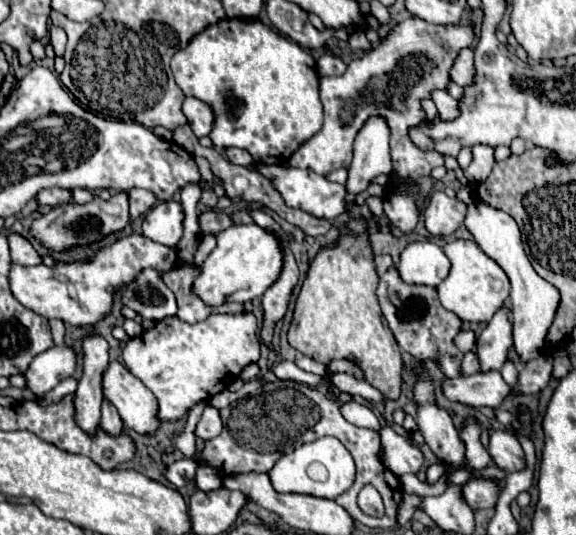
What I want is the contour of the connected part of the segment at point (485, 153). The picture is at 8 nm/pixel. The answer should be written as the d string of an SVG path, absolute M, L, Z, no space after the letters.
M472 146L472 164L464 170L470 184L478 184L488 178L494 166L494 148L492 146Z

